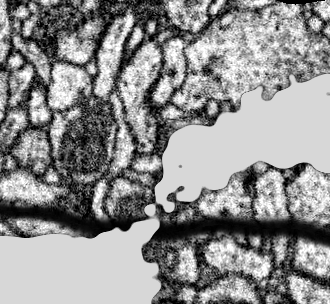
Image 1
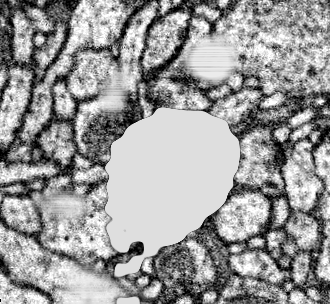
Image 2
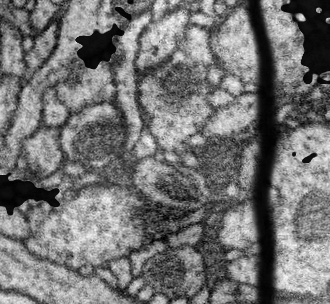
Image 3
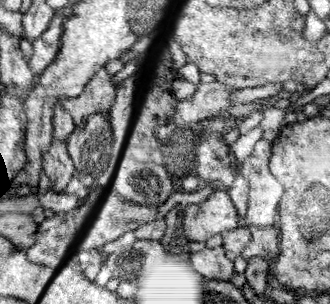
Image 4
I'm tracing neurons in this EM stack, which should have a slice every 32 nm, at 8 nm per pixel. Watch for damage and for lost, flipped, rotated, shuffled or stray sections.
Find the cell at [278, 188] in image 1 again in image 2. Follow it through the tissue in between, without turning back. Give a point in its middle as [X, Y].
[304, 189]

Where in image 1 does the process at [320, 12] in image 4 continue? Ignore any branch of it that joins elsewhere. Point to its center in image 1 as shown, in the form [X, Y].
[328, 9]

